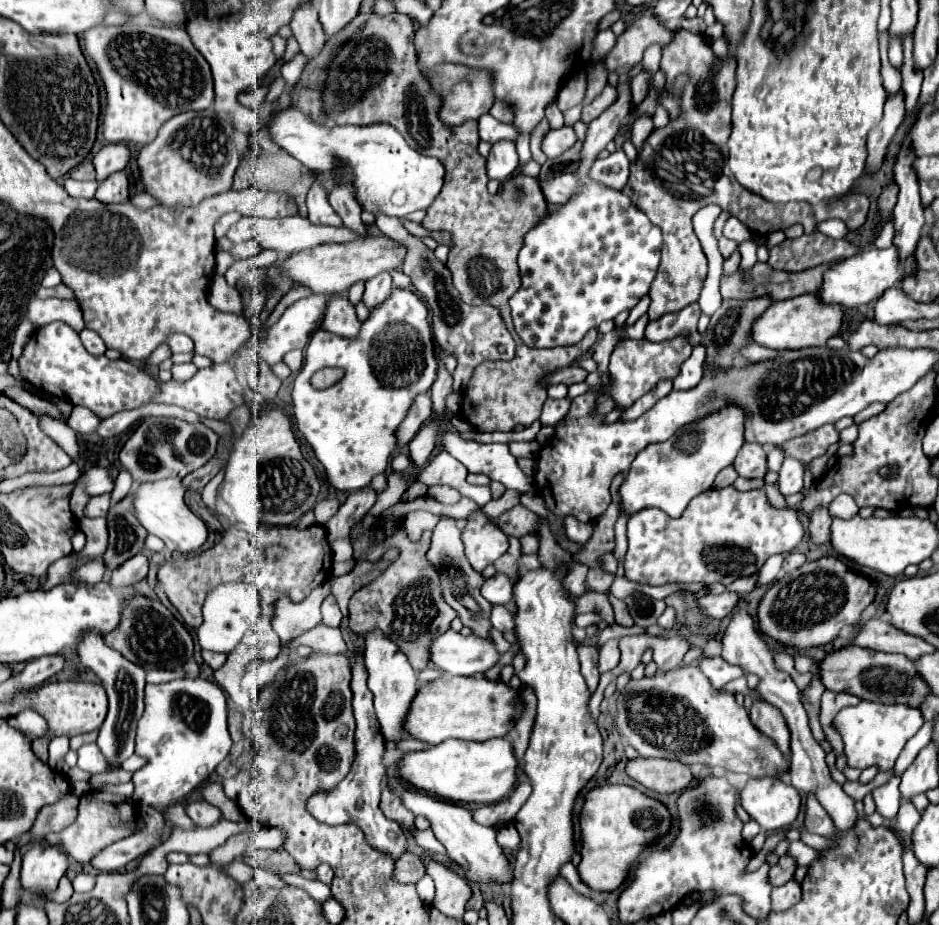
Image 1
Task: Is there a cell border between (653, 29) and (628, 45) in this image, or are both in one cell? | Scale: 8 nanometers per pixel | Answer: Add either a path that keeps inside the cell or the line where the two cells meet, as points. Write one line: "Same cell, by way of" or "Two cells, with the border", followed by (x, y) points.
Same cell, by way of (643, 41)

